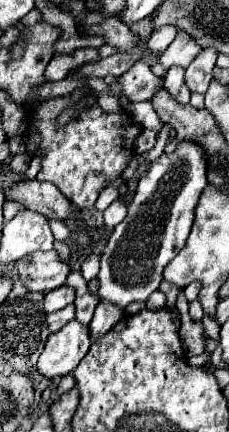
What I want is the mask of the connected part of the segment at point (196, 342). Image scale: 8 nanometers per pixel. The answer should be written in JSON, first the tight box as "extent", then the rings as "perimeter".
{"extent":[177,292,205,356],"perimeter":[[[179,292],[179,296],[177,296],[177,310],[181,314],[179,336],[187,356],[201,354],[205,350],[205,344],[203,344],[203,325],[201,321],[191,320],[189,316],[189,302],[183,292]]]}

